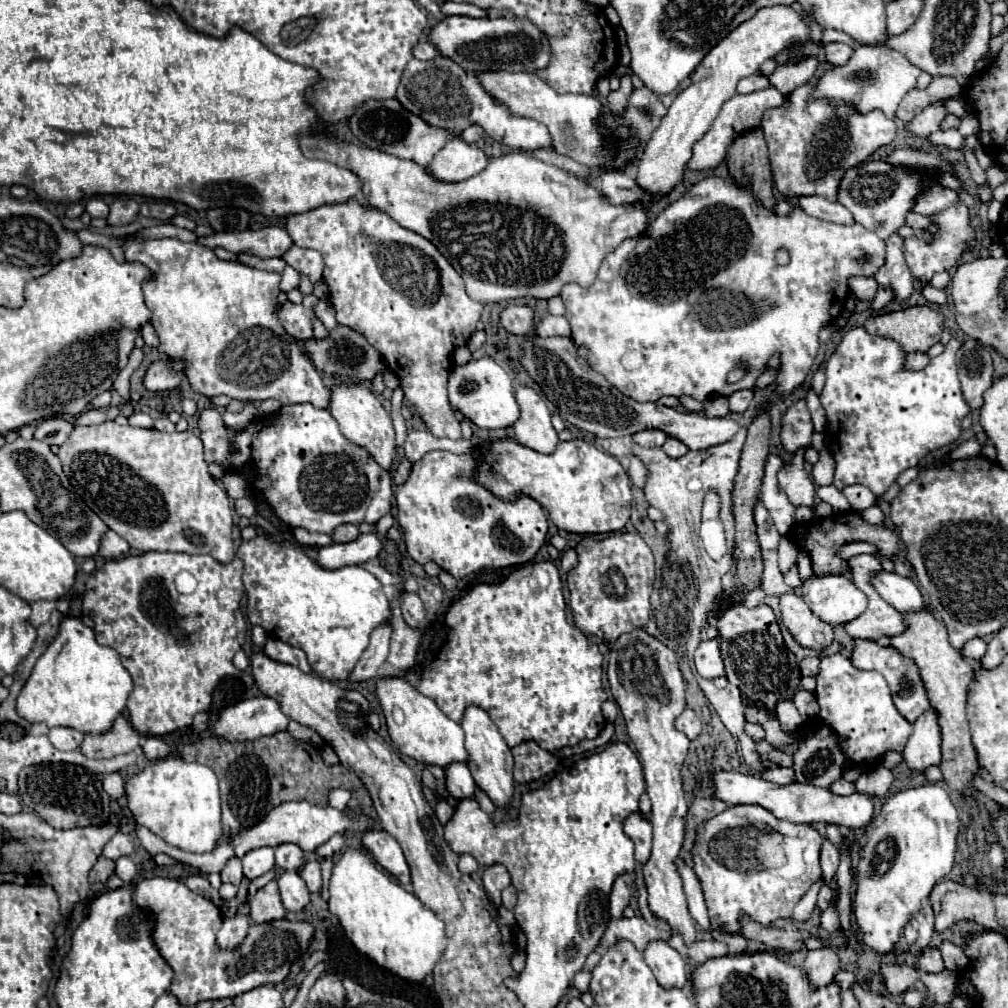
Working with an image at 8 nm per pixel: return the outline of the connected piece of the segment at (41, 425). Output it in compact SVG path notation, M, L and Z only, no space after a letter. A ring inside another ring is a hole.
M54 416L54 418L46 418L46 420L38 422L34 438L46 442L48 446L52 446L52 444L60 446L66 442L70 432L72 432L72 424L66 420L66 416Z

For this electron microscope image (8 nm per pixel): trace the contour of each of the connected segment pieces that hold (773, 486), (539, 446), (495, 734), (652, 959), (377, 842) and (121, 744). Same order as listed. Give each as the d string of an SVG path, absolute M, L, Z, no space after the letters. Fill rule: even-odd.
M770 454L766 460L766 472L762 478L762 490L760 490L760 500L770 512L770 516L776 522L776 528L780 536L790 536L792 528L796 526L796 506L790 506L790 500L786 494L782 494L782 488L778 486L778 472L786 466L782 456Z
M528 386L516 390L516 402L520 406L520 420L512 426L514 438L542 454L552 454L558 444L558 434L550 422L550 410L546 398Z
M474 704L466 706L464 718L462 718L460 726L462 726L464 734L466 734L468 768L472 772L472 778L490 796L490 800L496 806L506 806L510 802L510 798L512 798L512 792L514 792L514 780L512 780L514 760L512 760L512 754L510 754L508 744L500 736L498 728L494 726L494 722L486 714L486 710L482 710L480 706L474 706Z
M664 940L650 942L644 950L644 960L650 966L660 986L666 986L668 990L688 986L686 960L682 958L682 954L670 948Z
M374 828L368 830L362 838L364 846L372 852L372 856L376 858L376 862L386 868L392 876L396 876L404 886L408 886L410 880L410 866L402 854L402 848L398 846L398 842L386 834L386 830Z
M118 716L108 732L84 734L84 742L80 750L88 758L112 758L118 754L132 752L138 746L138 742L140 736L132 728L132 724L124 716Z

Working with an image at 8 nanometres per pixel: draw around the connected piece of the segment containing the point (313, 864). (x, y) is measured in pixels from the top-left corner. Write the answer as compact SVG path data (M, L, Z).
M308 860L302 866L302 870L298 870L298 874L302 876L302 880L306 882L310 892L314 892L314 894L320 892L320 888L322 888L322 876L320 876L320 864L318 864L318 860Z

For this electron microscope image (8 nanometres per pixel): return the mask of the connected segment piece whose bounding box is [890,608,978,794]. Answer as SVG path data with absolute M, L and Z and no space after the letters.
M930 608L906 612L902 614L902 618L906 622L906 630L898 636L892 636L890 644L920 666L920 674L926 684L930 704L938 712L938 722L942 730L940 770L944 774L944 782L950 786L950 790L964 794L966 788L972 786L974 776L978 774L976 750L970 740L970 728L966 718L966 694L970 690L970 682L974 682L974 666L948 644L948 634L944 624L932 614Z

